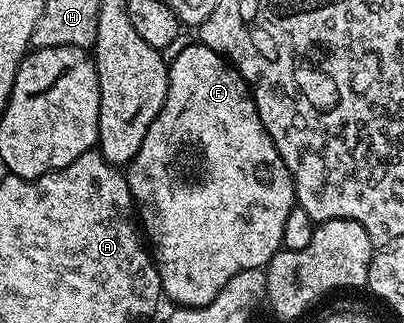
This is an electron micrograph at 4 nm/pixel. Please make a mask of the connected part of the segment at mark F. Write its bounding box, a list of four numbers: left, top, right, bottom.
[126,45,297,307]

